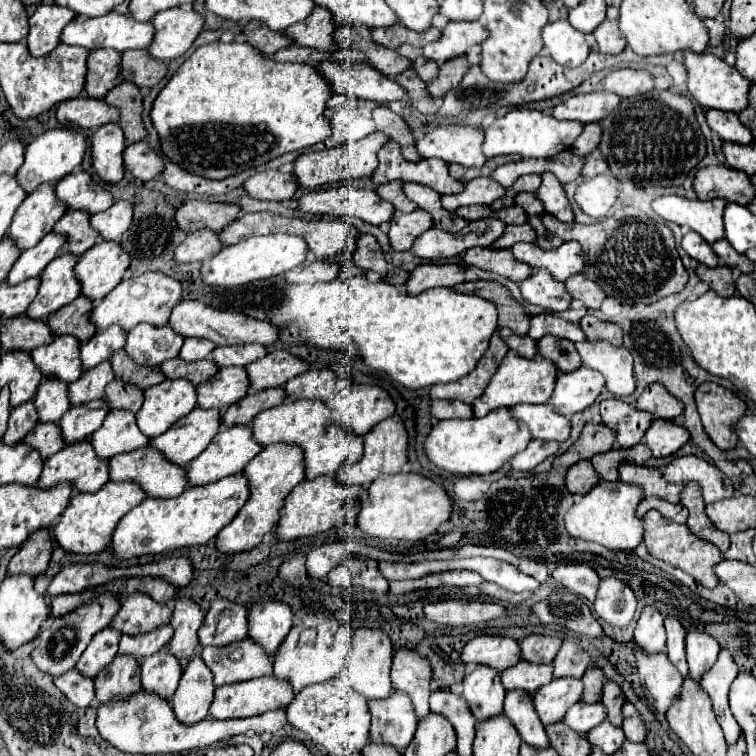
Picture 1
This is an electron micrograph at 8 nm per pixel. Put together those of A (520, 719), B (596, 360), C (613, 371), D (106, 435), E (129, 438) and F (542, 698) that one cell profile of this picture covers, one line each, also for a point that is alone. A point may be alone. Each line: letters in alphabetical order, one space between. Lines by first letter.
A
B C
D E
F

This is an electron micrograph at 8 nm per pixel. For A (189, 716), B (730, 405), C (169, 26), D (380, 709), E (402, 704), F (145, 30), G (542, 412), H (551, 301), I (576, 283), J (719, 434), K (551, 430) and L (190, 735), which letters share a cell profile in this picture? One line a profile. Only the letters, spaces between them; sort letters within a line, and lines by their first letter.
A
B J
C
D E
F
G K
H
I
L

